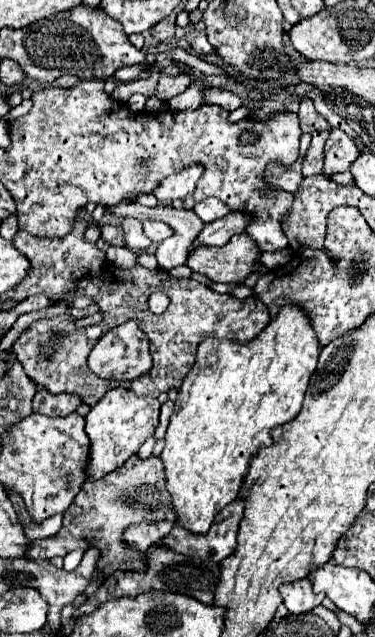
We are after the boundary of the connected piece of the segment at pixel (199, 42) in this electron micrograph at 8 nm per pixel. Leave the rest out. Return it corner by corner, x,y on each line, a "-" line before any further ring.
197,34
197,36
193,38
193,42
191,42
191,48
195,50
197,56
205,56
205,54
213,52
213,46
209,44
209,40
207,40
205,34

